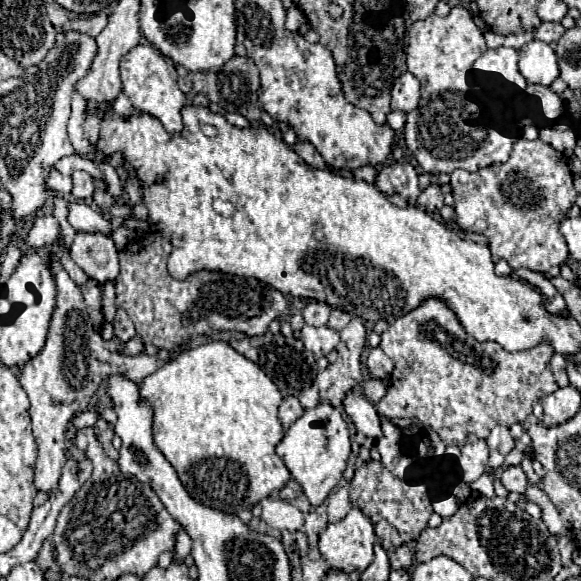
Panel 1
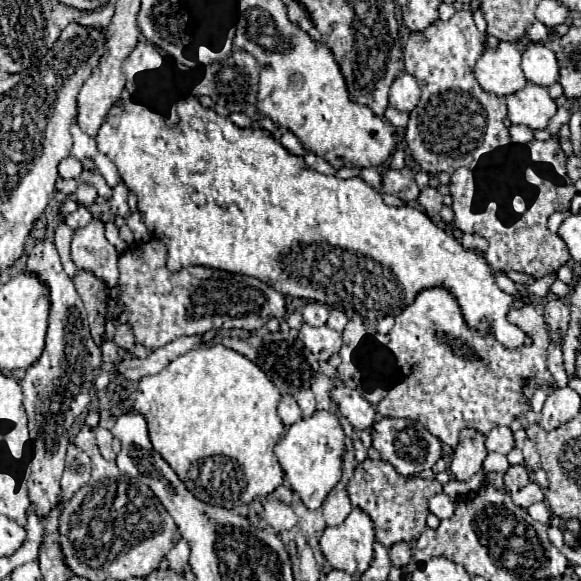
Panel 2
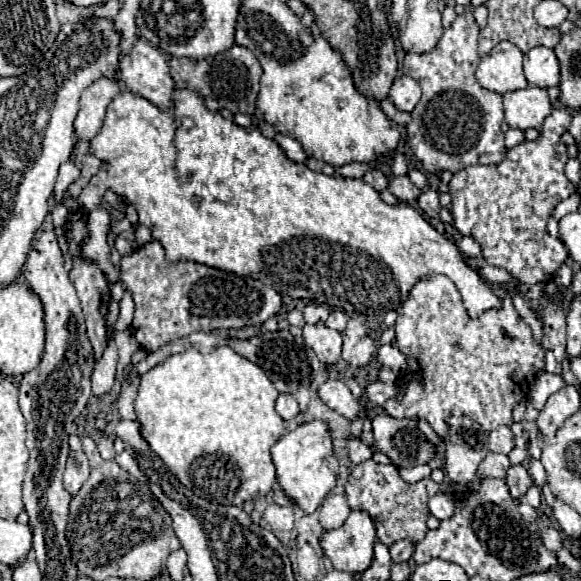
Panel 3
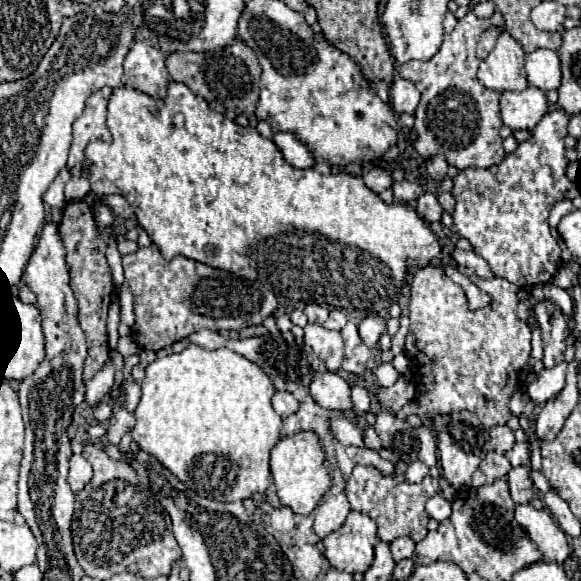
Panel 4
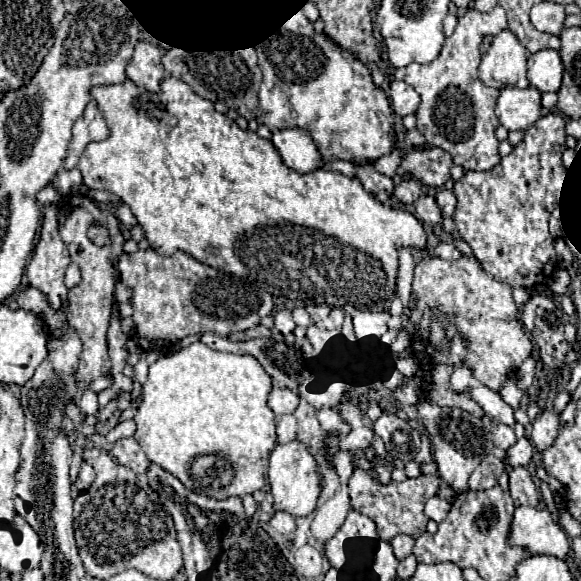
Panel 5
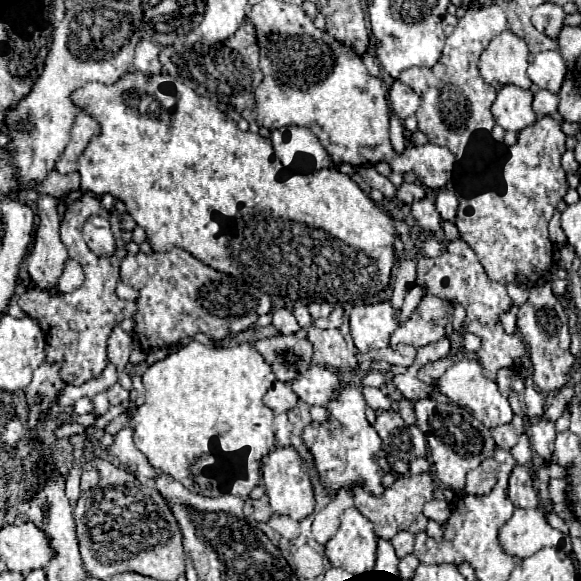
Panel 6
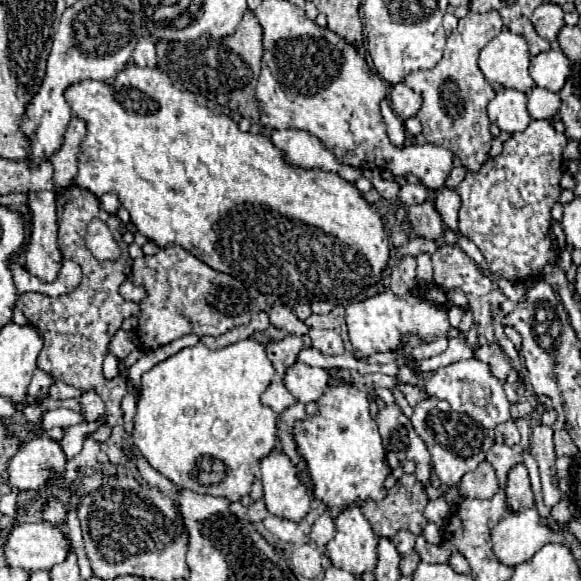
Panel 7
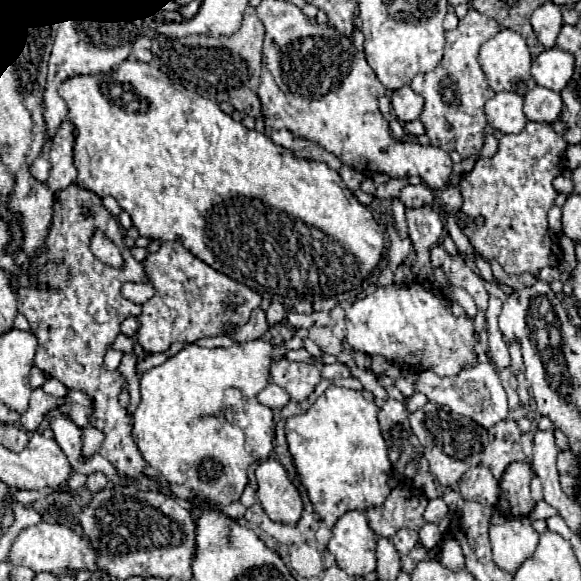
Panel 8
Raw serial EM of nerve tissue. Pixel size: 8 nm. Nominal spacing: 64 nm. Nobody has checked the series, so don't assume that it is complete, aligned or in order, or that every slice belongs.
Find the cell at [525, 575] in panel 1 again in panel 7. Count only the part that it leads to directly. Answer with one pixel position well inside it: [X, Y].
[469, 532]

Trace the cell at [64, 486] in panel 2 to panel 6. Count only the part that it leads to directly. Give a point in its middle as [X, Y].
[89, 478]

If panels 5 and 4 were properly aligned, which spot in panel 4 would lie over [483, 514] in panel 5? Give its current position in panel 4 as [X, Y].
[483, 514]

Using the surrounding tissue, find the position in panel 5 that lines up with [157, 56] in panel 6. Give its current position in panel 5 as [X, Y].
[157, 56]

